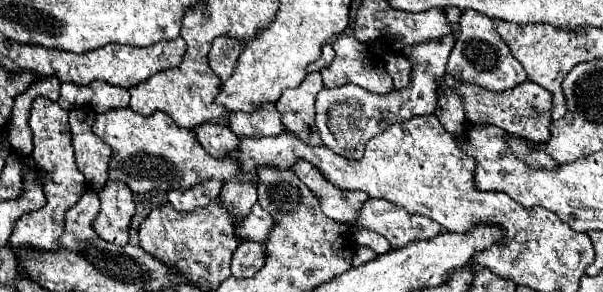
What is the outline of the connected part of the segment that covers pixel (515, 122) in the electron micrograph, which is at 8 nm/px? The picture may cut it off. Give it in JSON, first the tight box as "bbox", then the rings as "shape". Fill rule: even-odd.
{"bbox":[457,80,551,142],"shape":[[[525,80],[525,82],[517,84],[515,88],[505,90],[505,92],[491,92],[491,90],[485,90],[481,86],[475,86],[475,84],[465,84],[457,92],[463,98],[465,116],[469,122],[489,120],[491,124],[499,126],[501,130],[505,130],[513,136],[521,136],[525,140],[533,140],[533,142],[547,142],[549,140],[551,96],[539,84]]]}

